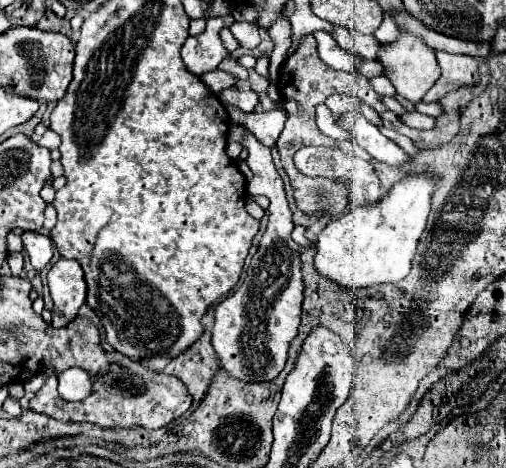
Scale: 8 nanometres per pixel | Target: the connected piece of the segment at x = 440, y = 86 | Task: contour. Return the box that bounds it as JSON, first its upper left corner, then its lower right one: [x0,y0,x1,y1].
[423,51,479,103]

